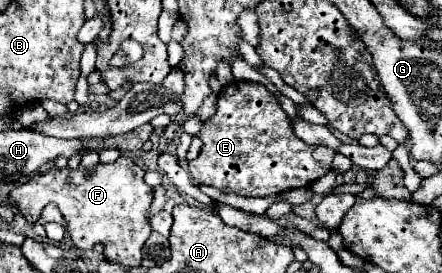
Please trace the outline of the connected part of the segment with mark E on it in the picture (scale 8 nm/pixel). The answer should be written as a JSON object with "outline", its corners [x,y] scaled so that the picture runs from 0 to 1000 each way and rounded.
{"outline":[[[534,293],[493,352],[489,418],[448,484],[462,535],[425,623],[443,674],[480,681],[511,711],[611,718],[656,689],[701,681],[751,623],[756,549],[701,535],[665,484],[656,432],[588,300]]]}

